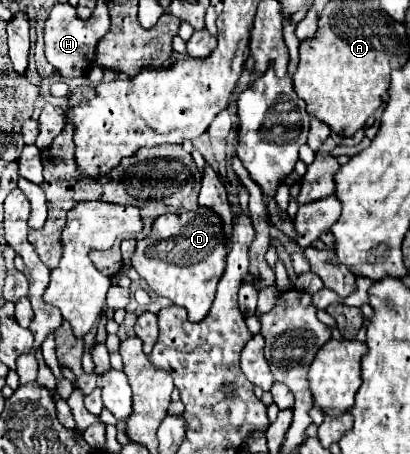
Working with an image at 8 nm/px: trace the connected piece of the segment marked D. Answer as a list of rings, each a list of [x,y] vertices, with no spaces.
[[[205,211],[203,215],[161,215],[155,219],[151,233],[137,243],[131,265],[155,295],[167,297],[175,305],[185,307],[189,319],[199,323],[207,317],[215,299],[227,249],[227,243],[223,243],[223,227],[219,227],[219,219],[215,219],[211,211]]]

